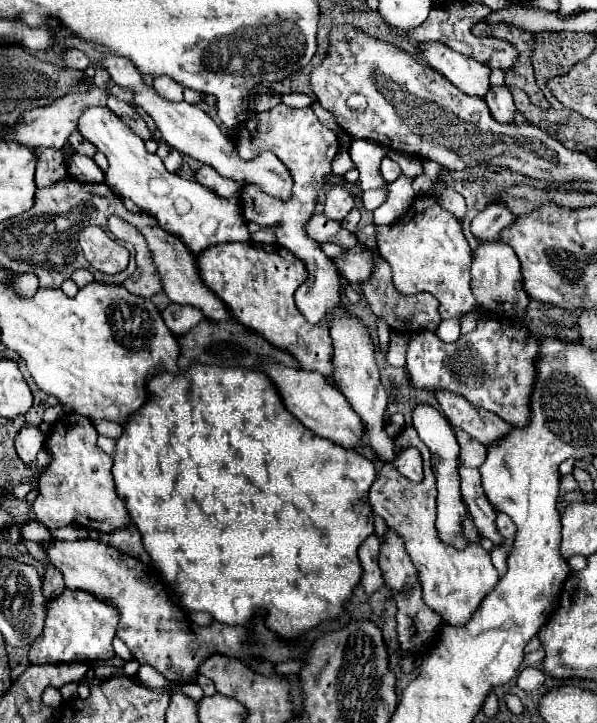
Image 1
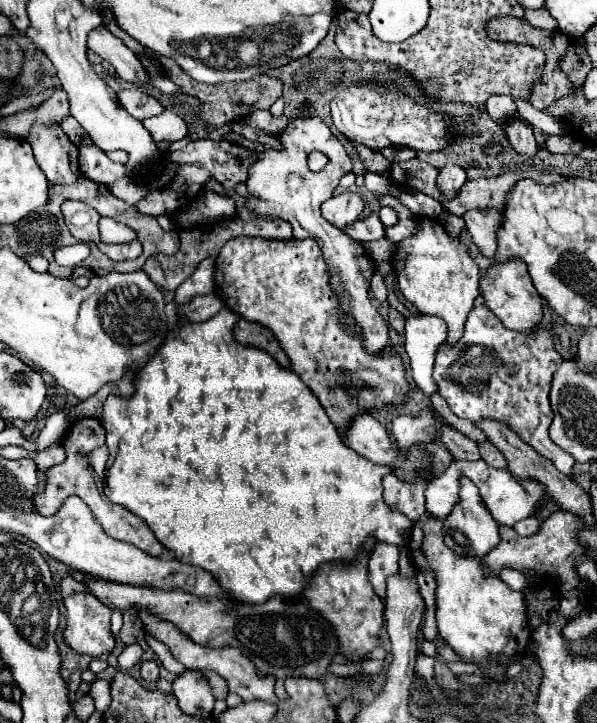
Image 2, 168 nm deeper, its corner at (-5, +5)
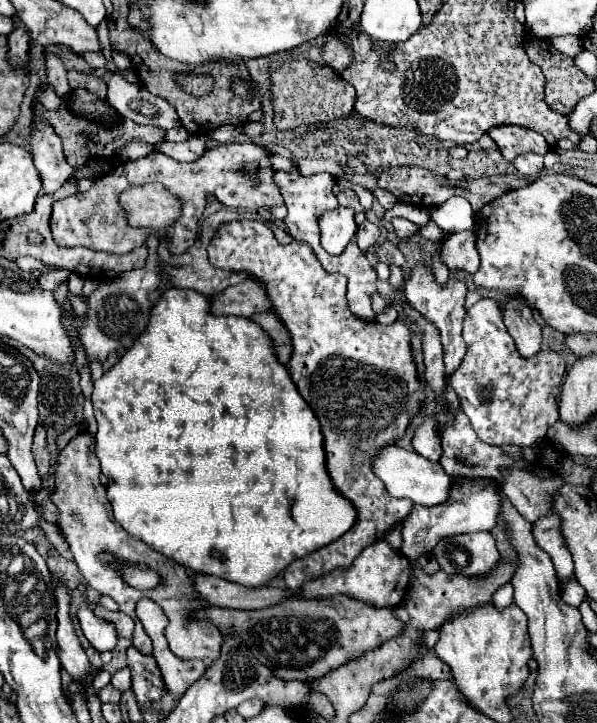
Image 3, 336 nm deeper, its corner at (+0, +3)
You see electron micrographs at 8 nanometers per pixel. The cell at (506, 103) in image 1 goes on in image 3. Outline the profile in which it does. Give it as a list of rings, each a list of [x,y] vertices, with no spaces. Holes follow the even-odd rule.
[[[525,153],[513,161],[515,169],[525,177],[535,177],[543,171],[543,157],[535,153]]]

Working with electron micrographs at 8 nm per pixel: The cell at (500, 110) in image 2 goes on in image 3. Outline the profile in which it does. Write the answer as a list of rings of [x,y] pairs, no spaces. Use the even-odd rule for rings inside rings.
[[[507,125],[507,127],[493,127],[489,131],[491,139],[497,143],[501,155],[507,159],[507,161],[513,161],[515,157],[523,155],[523,153],[539,153],[539,155],[545,155],[549,151],[547,147],[547,141],[531,131],[531,129],[523,129],[523,127],[517,127],[517,125]]]

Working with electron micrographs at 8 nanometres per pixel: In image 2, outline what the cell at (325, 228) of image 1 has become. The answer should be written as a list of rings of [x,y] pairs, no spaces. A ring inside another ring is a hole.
[[[366,217],[362,221],[356,221],[356,223],[350,223],[346,229],[344,229],[346,235],[350,235],[352,239],[356,241],[376,241],[376,239],[382,239],[384,237],[384,227],[382,227],[382,221],[376,217]]]

